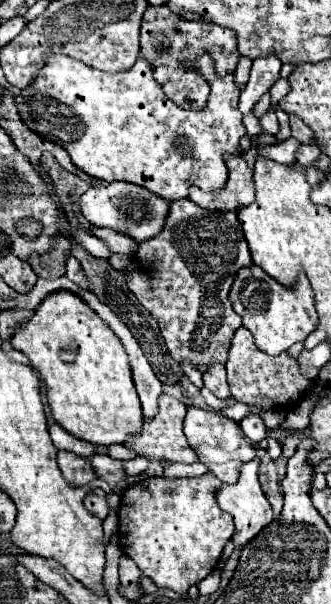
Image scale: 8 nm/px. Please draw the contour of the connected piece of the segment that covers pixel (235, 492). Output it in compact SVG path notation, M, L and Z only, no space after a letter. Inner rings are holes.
M258 458L244 462L240 468L240 474L238 474L238 482L236 484L222 482L222 486L216 490L216 502L218 502L220 510L232 514L232 518L234 518L236 532L232 536L232 542L236 546L248 544L264 526L268 526L272 522L272 508L270 508L270 504L260 488L260 482L258 482L258 466L260 466Z

